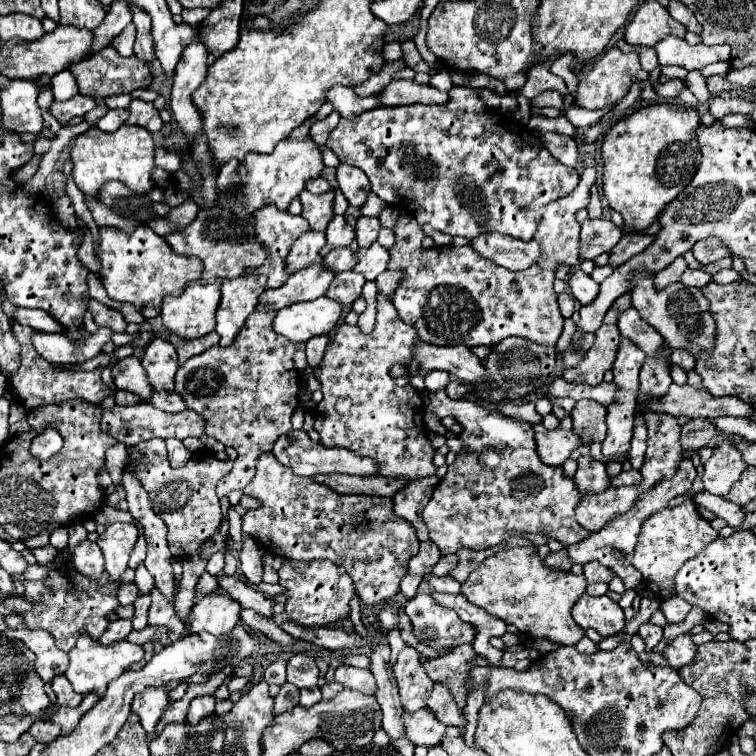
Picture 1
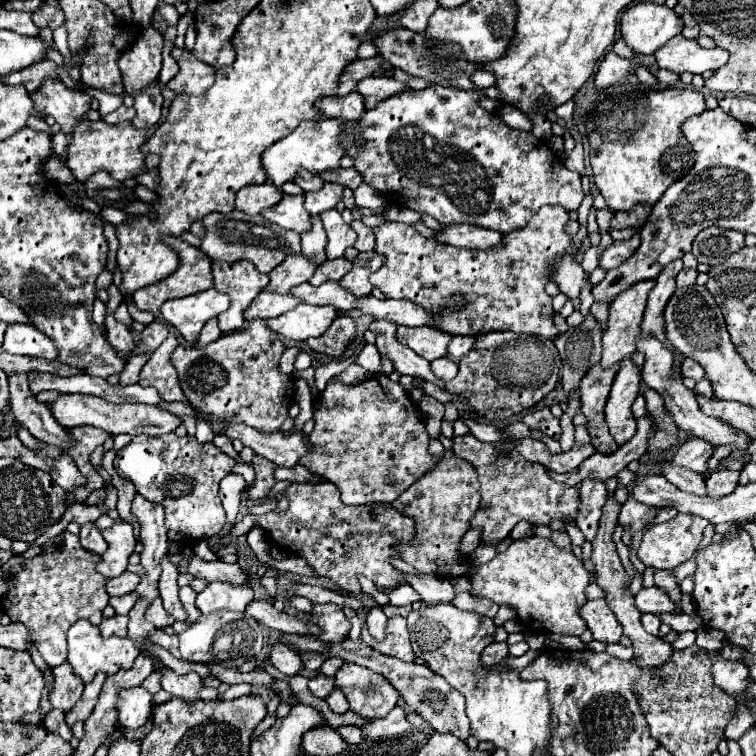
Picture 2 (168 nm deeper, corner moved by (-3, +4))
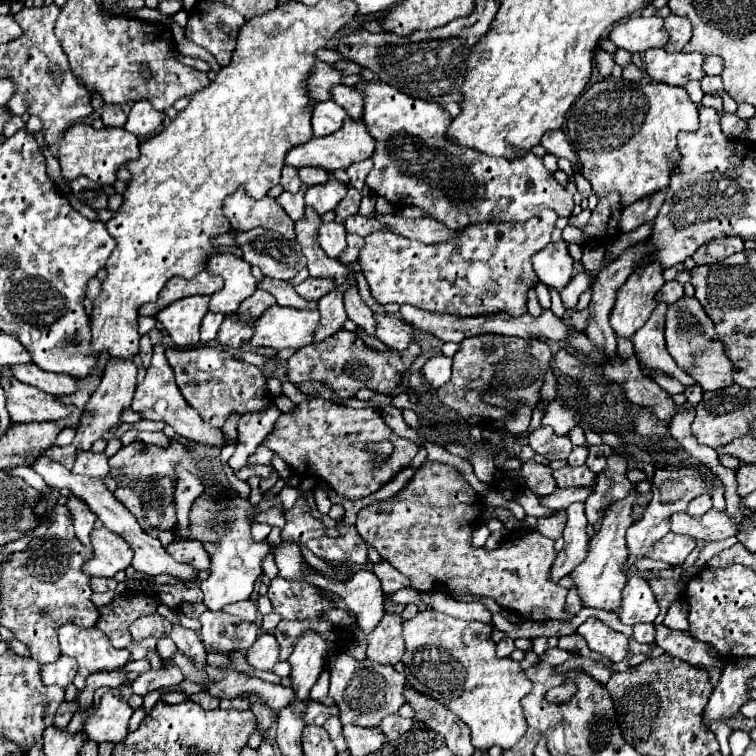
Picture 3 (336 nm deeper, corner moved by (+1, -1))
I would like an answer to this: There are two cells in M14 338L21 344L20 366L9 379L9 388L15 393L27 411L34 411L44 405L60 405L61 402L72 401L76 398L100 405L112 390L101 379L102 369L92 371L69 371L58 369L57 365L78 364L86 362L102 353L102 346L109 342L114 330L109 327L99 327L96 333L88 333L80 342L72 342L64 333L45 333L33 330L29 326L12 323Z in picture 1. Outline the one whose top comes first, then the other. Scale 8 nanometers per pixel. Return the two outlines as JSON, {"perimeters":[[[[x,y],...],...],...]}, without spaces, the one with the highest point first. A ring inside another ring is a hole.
{"perimeters":[[[[14,322],[12,323],[12,332],[14,338],[21,344],[20,366],[18,366],[15,374],[11,376],[8,384],[9,388],[15,393],[16,400],[27,408],[28,412],[44,405],[60,405],[61,402],[72,401],[76,398],[91,402],[93,405],[100,405],[107,396],[112,394],[112,390],[101,379],[102,369],[92,371],[58,369],[57,365],[46,362],[35,351],[32,336],[38,334],[37,330]]],[[[99,327],[96,333],[88,333],[85,339],[74,343],[64,333],[39,332],[32,336],[32,343],[46,362],[64,366],[86,362],[101,354],[102,346],[112,339],[113,333],[109,327]]]]}

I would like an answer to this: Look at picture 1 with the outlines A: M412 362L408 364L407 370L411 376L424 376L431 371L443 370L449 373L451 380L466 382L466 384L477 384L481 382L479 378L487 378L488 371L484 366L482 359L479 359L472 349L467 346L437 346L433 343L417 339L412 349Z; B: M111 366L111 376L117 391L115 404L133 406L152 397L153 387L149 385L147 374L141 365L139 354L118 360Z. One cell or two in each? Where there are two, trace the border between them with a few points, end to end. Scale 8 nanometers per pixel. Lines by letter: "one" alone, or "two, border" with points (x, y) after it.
A: one
B: two, border (117, 389), (127, 389), (135, 393), (142, 400)

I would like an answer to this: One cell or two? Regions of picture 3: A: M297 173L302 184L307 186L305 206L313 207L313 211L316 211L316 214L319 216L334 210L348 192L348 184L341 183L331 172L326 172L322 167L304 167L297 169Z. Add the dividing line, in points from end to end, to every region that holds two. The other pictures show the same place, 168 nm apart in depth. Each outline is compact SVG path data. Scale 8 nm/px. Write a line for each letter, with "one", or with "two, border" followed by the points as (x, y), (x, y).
A: two, border (328, 172), (326, 180), (307, 187)

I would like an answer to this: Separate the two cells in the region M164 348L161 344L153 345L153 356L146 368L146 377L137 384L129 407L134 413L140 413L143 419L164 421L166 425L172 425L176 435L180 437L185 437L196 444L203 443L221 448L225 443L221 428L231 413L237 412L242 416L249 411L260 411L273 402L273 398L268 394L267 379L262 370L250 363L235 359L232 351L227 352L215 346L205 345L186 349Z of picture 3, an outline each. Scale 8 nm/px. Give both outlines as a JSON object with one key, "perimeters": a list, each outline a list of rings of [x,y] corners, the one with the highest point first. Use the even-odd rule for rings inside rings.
{"perimeters":[[[[161,344],[153,345],[153,356],[151,363],[146,368],[146,377],[137,384],[134,398],[129,407],[134,413],[140,413],[143,419],[150,421],[164,421],[166,425],[172,425],[176,435],[185,437],[196,444],[205,444],[222,447],[225,439],[221,428],[216,428],[207,423],[186,403],[184,396],[176,385],[174,371],[170,368],[165,356],[165,347]]],[[[199,345],[197,348],[165,349],[165,356],[174,371],[176,385],[186,403],[193,407],[205,422],[216,428],[222,428],[233,412],[242,416],[249,411],[260,411],[273,402],[273,398],[268,394],[267,379],[262,370],[235,359],[232,351]]]]}

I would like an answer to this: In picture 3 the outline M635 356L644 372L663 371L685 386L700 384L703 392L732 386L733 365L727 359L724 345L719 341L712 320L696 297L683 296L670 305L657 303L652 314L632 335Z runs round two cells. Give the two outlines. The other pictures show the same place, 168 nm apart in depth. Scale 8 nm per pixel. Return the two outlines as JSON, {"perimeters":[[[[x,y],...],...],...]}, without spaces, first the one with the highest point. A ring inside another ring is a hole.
{"perimeters":[[[[683,296],[676,303],[667,307],[665,320],[666,347],[681,370],[689,373],[697,384],[702,386],[703,392],[716,391],[732,386],[731,371],[733,365],[727,359],[724,345],[719,341],[712,320],[704,312],[702,304],[696,297]]],[[[657,303],[643,327],[637,329],[632,335],[631,342],[634,346],[635,356],[637,356],[642,370],[648,374],[659,370],[685,386],[697,385],[697,381],[676,364],[666,347],[667,307],[666,303]]]]}

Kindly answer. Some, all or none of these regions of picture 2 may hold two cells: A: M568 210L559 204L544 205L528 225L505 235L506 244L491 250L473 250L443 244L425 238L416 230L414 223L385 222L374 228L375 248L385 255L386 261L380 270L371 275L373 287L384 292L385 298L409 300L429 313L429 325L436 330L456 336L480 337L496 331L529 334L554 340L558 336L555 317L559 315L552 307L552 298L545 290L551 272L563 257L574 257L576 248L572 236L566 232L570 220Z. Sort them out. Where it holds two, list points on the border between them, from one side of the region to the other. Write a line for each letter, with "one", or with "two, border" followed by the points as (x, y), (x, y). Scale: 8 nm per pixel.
A: one

